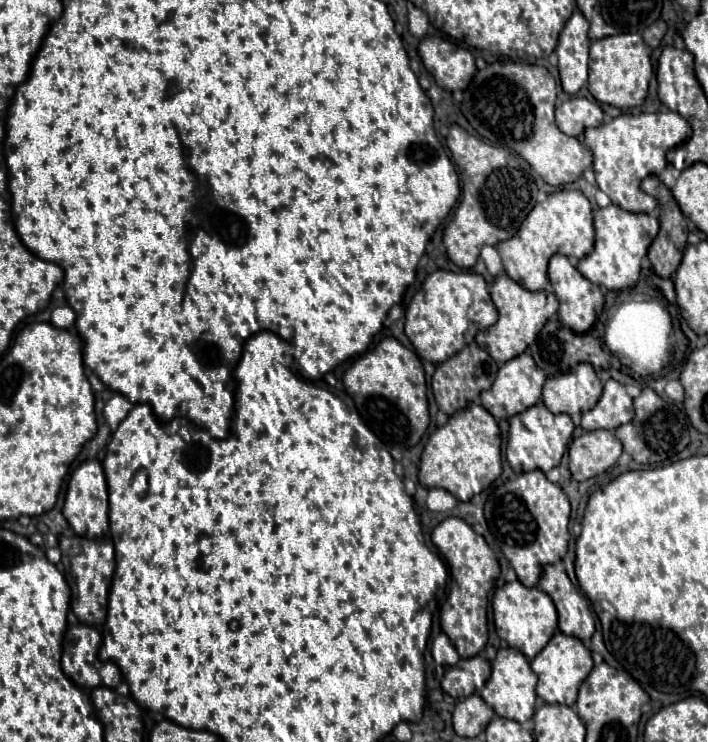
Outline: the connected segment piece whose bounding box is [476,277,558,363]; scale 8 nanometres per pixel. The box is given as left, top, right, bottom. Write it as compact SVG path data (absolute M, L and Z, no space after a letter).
M510 277L496 279L494 285L490 287L490 295L492 295L492 301L494 301L500 317L498 317L496 325L492 325L486 331L480 331L476 335L476 343L480 347L484 347L484 351L488 351L492 355L492 359L496 359L498 363L506 363L508 359L514 359L516 355L526 353L528 347L536 341L542 327L546 325L546 321L554 319L558 313L558 299L550 291L530 293L530 291L522 289L518 283L514 283Z

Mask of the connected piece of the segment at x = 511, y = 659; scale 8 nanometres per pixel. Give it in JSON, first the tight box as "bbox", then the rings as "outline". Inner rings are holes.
{"bbox":[480,647,538,723],"outline":[[[504,647],[504,649],[498,649],[496,659],[492,661],[492,675],[490,675],[488,683],[484,685],[484,689],[480,691],[480,695],[488,703],[488,707],[492,707],[500,717],[524,723],[524,721],[532,719],[532,715],[534,715],[536,681],[538,681],[538,677],[530,669],[530,661],[526,659],[526,655],[512,647]]]}

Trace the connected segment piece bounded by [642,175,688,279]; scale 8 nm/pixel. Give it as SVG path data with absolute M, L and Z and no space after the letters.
M656 175L644 179L642 189L658 201L660 209L660 233L648 249L648 259L660 277L670 279L676 273L688 245L688 219L682 215L670 189L664 187Z

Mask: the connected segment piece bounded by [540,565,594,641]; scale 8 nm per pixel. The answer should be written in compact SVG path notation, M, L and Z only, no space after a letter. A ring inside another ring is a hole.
M556 565L544 567L540 589L552 597L558 609L560 631L580 641L588 641L594 633L594 611L580 589L572 585L566 571Z

